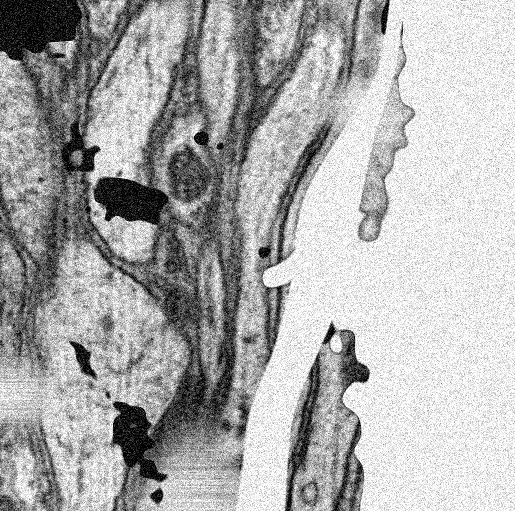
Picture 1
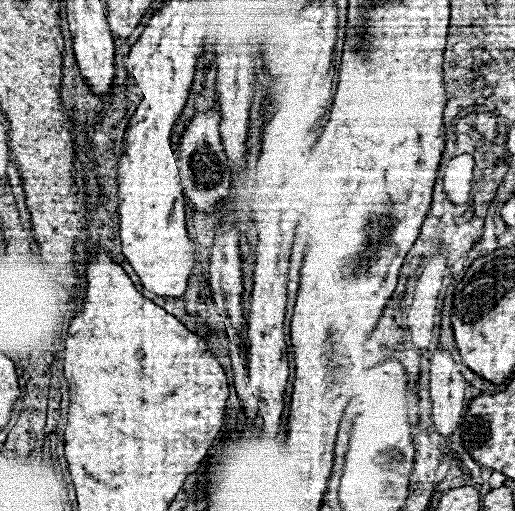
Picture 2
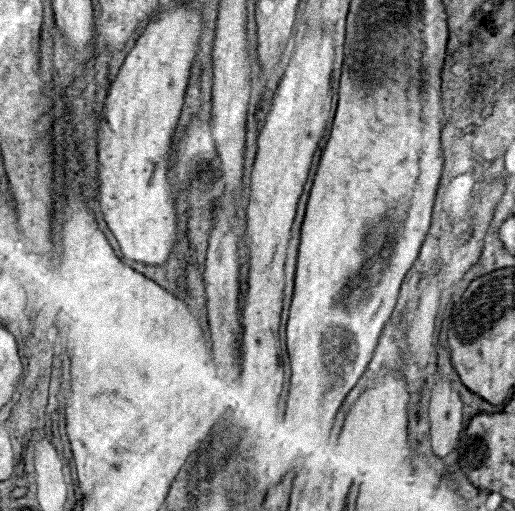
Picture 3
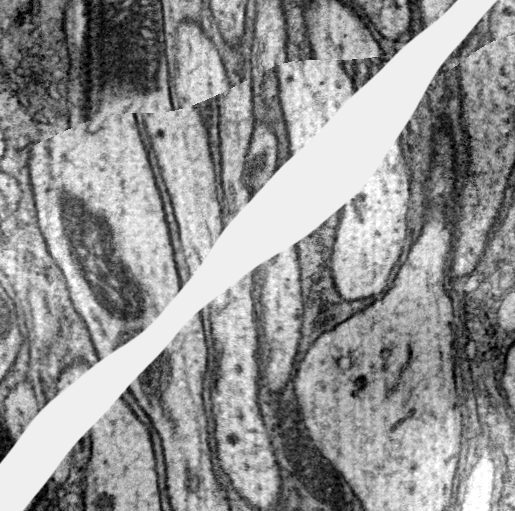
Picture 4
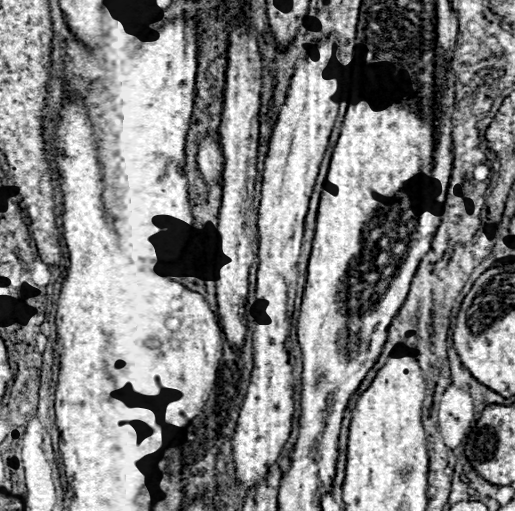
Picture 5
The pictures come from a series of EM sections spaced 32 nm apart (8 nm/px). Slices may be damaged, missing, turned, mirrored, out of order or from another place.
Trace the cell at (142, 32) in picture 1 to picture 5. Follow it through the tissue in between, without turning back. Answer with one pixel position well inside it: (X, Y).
(152, 107)

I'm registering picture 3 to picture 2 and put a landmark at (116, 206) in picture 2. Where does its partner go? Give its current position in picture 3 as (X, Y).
(95, 171)

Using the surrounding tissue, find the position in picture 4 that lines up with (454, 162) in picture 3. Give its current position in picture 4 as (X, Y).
(17, 163)

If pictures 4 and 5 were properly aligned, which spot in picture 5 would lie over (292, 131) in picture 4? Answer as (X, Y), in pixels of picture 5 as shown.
(178, 133)

